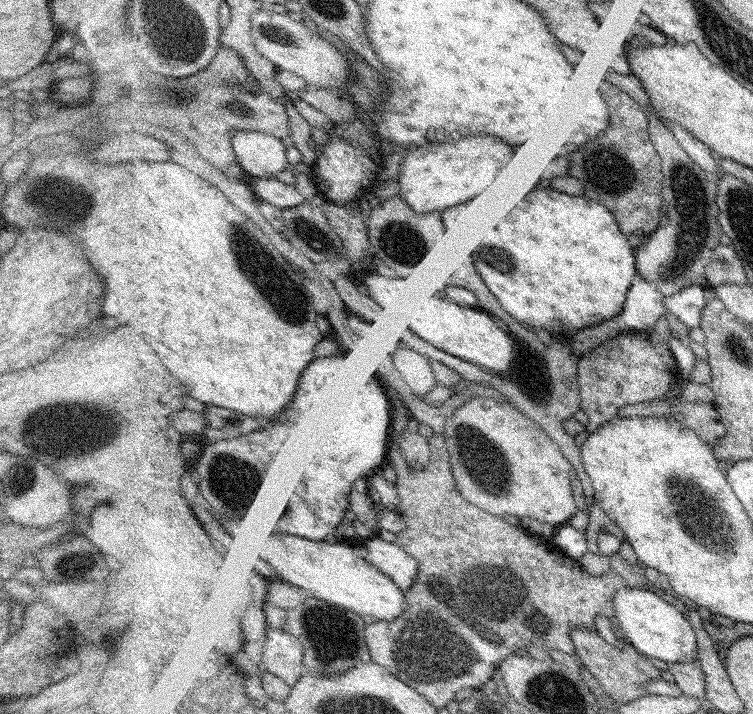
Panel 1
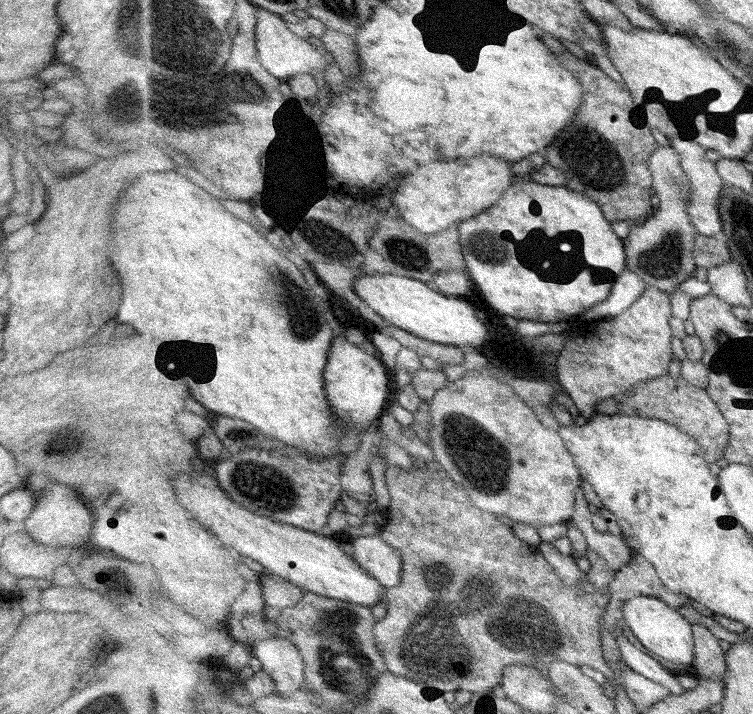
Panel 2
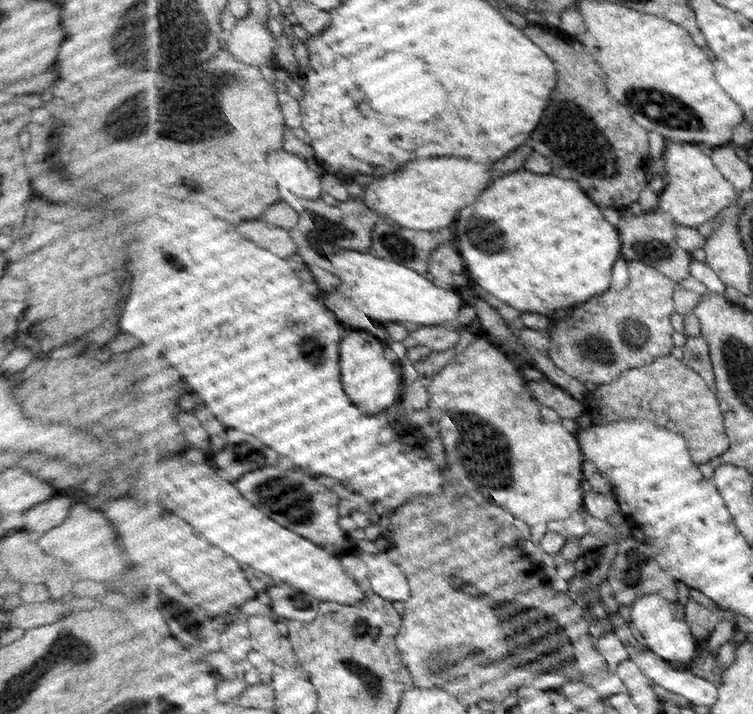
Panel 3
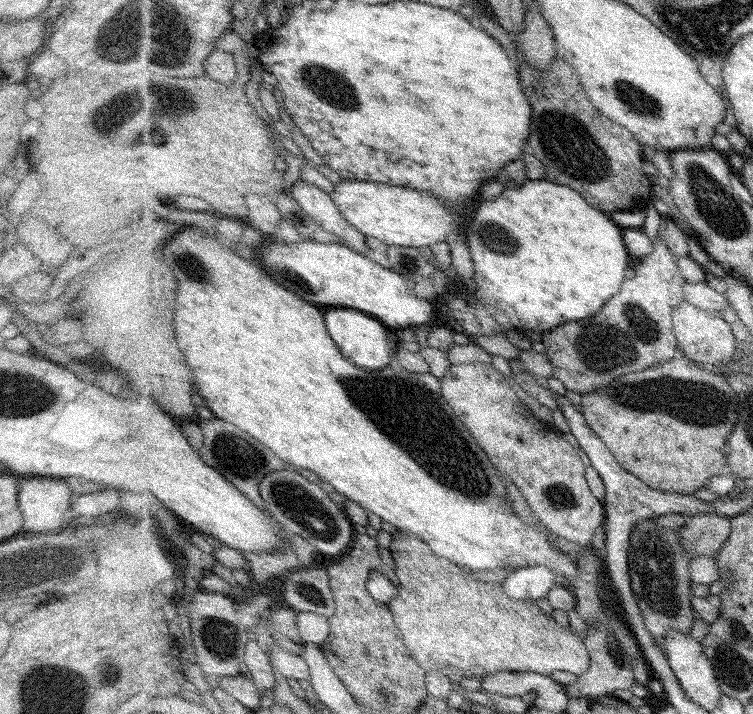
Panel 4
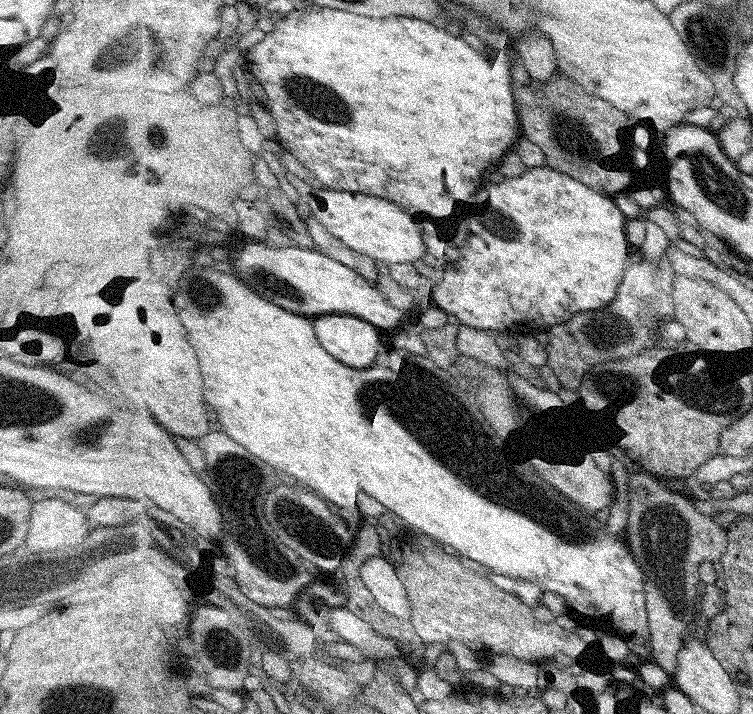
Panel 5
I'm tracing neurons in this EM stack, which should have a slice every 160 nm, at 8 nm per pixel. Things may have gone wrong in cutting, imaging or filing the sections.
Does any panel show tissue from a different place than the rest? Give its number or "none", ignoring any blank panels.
none

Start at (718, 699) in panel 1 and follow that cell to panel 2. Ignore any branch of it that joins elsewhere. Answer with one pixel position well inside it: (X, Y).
(710, 663)

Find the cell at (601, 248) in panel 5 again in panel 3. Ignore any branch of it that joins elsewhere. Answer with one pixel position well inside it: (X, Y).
(535, 242)

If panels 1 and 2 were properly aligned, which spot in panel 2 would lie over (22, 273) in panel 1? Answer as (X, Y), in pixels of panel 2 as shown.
(34, 281)

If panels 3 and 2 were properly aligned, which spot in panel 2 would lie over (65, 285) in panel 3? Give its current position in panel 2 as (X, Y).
(58, 275)

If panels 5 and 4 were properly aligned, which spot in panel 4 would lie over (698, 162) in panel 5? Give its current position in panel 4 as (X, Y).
(695, 175)

